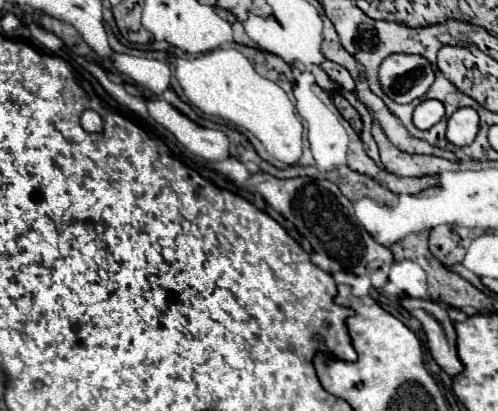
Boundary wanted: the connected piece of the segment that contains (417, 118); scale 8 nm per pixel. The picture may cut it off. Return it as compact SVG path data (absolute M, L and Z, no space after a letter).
M425 100L413 112L413 124L419 130L429 130L445 116L445 106L439 100Z

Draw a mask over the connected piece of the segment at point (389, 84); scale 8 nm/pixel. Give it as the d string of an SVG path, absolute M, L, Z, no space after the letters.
M391 54L381 62L379 82L385 94L401 104L421 98L435 82L427 58L417 54Z

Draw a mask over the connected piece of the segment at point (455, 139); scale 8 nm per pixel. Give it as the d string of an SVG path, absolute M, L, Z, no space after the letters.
M459 108L447 122L447 140L455 146L469 146L479 132L479 114L473 108Z

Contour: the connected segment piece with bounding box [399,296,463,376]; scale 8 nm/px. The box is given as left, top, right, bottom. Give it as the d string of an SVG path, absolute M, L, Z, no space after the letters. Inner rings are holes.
M401 298L401 306L423 324L427 332L427 342L431 356L435 362L449 374L455 376L463 370L455 354L455 328L447 314L447 306L431 300L431 298Z

